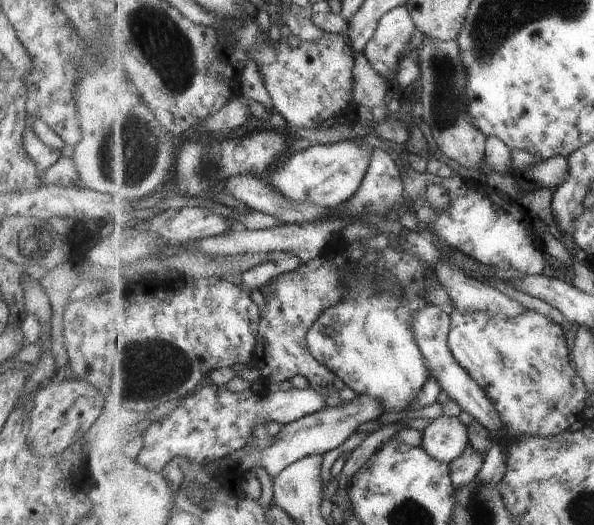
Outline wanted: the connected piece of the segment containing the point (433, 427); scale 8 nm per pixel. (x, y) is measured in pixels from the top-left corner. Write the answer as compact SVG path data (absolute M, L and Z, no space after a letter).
M441 415L432 420L422 431L422 446L431 457L450 464L470 447L468 426L457 416Z

